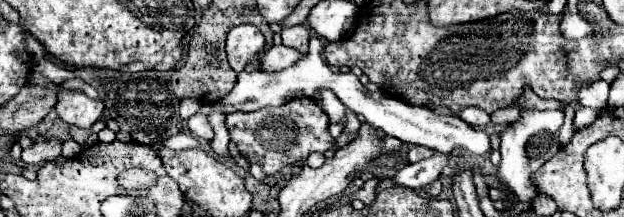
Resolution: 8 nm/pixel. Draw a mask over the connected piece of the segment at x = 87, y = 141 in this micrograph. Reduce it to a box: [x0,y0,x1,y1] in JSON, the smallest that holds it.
[69,121,105,149]

